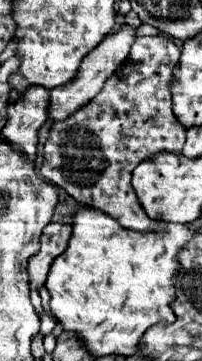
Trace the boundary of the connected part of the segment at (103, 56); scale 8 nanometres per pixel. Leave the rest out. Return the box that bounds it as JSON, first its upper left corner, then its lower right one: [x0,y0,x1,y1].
[48,24,134,122]

